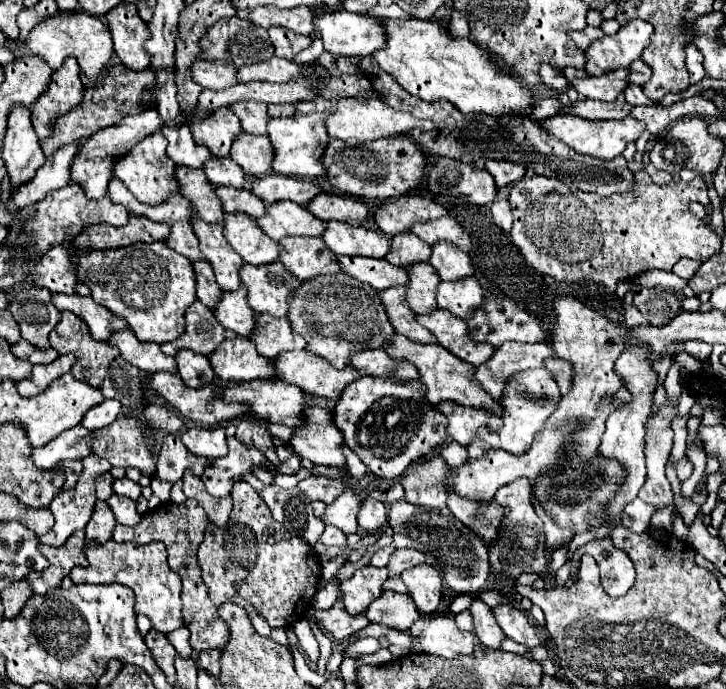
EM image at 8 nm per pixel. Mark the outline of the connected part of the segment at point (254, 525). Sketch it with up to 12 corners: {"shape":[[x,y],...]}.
{"shape":[[235,483],[199,565],[215,605],[241,597],[291,627],[317,593],[319,561]]}

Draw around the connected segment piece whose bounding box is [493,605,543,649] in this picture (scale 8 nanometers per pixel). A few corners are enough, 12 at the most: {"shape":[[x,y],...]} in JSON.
{"shape":[[493,609],[503,633],[529,649],[543,645],[525,611]]}

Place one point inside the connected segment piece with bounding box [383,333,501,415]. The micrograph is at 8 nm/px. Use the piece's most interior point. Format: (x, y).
(446, 378)

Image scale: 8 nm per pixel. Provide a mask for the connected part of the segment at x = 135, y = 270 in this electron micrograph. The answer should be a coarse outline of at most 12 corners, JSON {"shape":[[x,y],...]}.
{"shape":[[163,241],[71,247],[77,281],[139,341],[183,333],[197,299]]}

